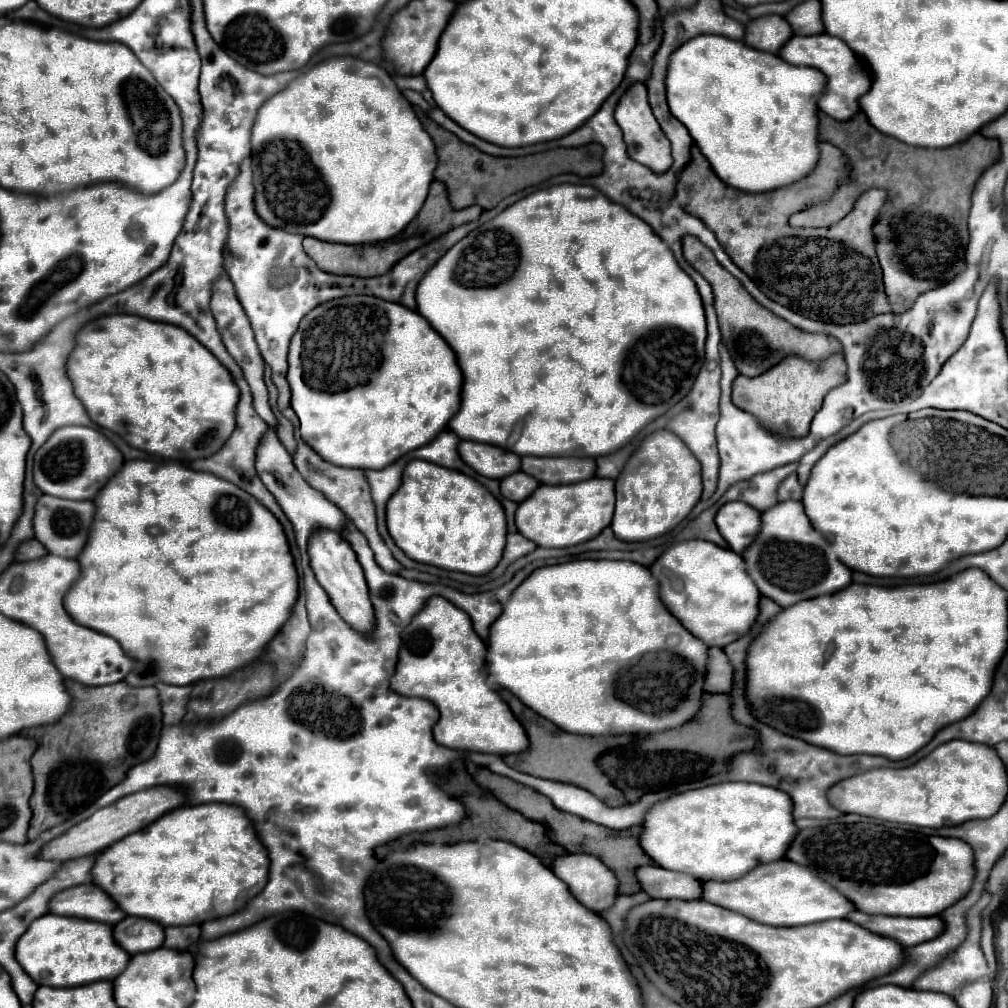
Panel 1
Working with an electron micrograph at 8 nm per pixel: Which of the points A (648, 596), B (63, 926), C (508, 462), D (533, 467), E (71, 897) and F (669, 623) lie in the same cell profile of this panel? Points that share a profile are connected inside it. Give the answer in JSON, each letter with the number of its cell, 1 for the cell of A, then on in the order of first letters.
{"A":1,"B":2,"C":3,"D":4,"E":5,"F":1}

